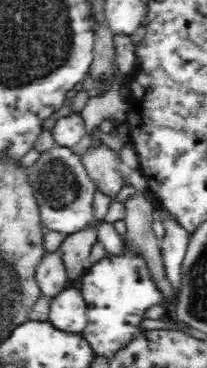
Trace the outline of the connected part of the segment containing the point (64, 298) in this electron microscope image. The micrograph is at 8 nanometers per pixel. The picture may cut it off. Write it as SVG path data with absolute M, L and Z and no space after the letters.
M69 286L50 304L50 323L59 331L83 335L87 327L86 302L79 287Z

